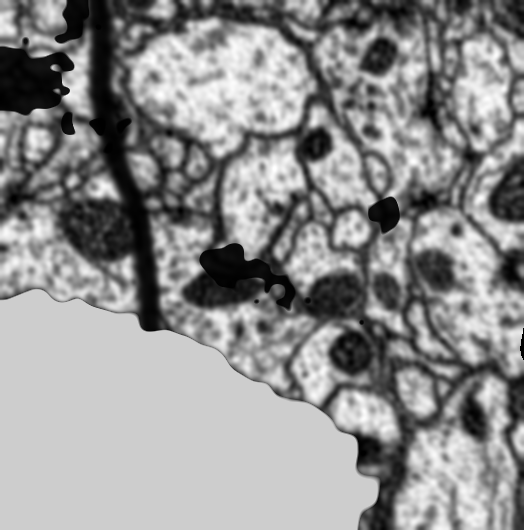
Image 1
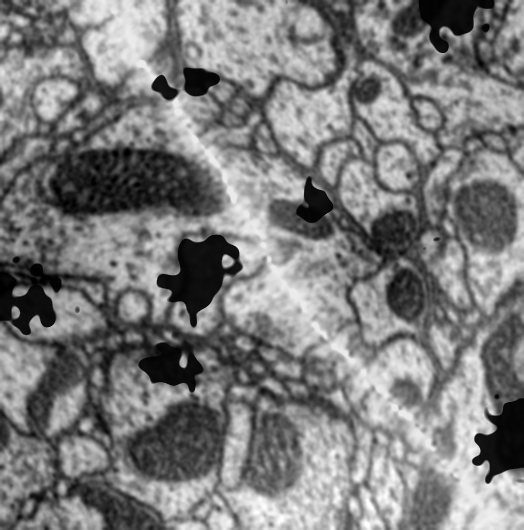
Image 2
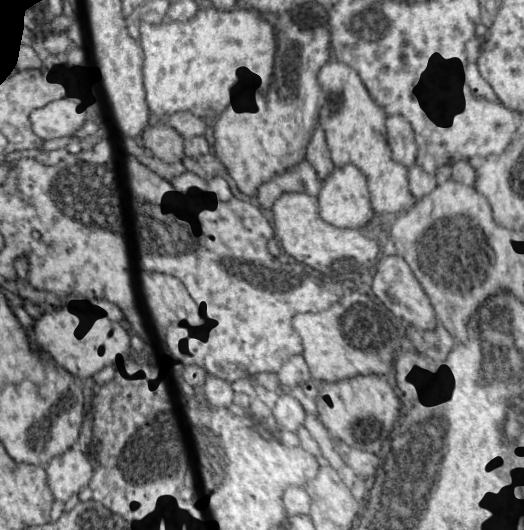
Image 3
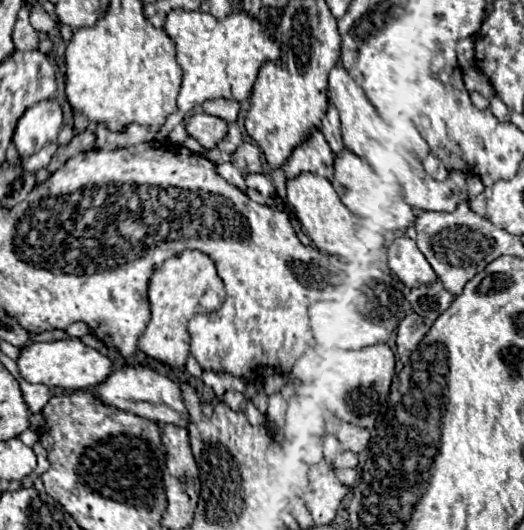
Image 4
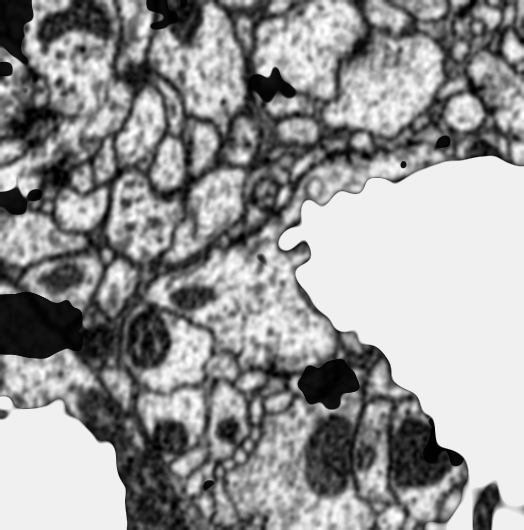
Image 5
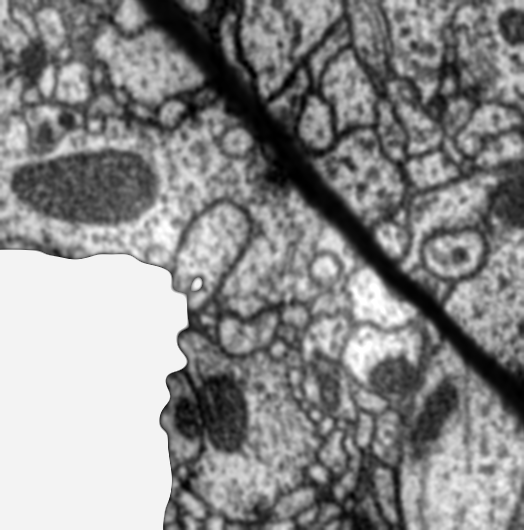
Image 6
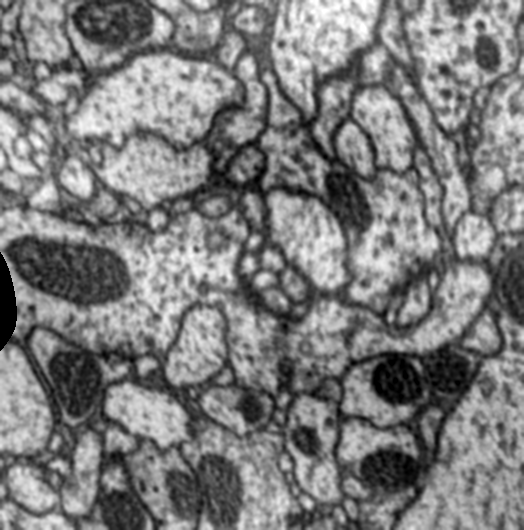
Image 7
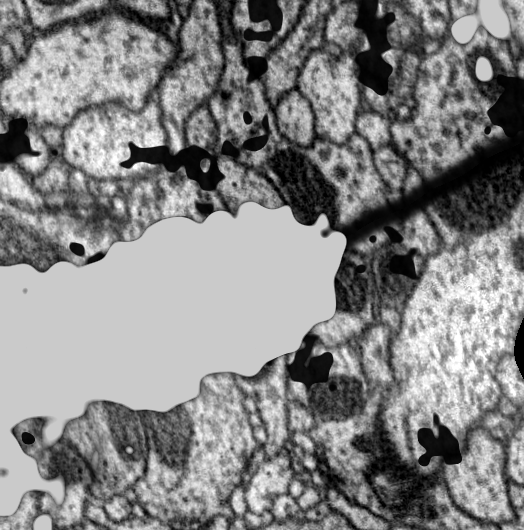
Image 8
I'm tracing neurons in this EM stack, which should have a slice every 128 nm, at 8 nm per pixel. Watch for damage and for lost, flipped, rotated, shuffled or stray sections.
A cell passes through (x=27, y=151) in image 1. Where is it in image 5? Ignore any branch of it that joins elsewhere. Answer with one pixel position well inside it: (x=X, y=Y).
(x=464, y=113)

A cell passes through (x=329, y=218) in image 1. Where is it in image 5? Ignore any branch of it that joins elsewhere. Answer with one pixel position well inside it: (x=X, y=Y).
(x=174, y=105)

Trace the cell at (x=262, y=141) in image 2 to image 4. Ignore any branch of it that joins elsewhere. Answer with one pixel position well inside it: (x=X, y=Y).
(x=259, y=182)

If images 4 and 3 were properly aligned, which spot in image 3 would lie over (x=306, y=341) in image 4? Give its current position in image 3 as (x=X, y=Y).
(x=290, y=344)

